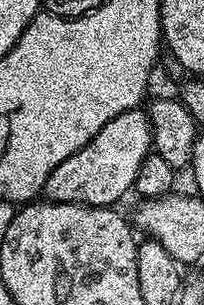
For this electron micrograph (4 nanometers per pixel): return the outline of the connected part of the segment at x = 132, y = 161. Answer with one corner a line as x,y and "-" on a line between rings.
134,108
125,114
117,114
117,118
105,122
105,126
101,126
98,134
88,144
81,146
77,154
65,158
65,162
61,162
61,166
49,174
42,195
53,204
88,204
94,208
118,205
118,200
134,189
137,170
141,170
141,162
145,162
152,148
151,121
147,119
146,111

